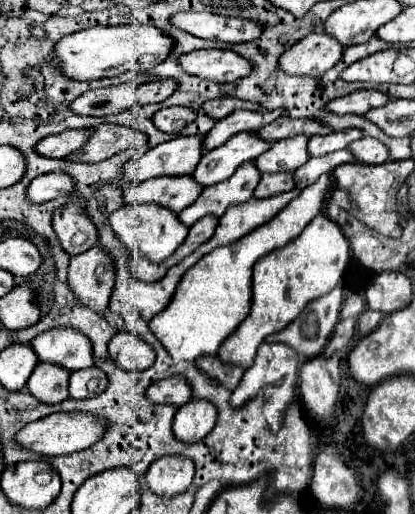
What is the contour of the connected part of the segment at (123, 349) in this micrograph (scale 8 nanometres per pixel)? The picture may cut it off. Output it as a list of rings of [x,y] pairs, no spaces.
[[[119,331],[109,341],[109,355],[125,371],[143,371],[155,363],[155,349],[131,331]]]

